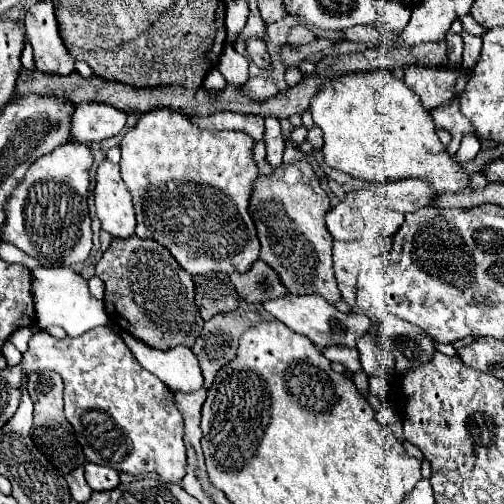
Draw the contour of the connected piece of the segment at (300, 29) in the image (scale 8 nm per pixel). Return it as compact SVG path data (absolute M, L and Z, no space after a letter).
M296 24L296 26L290 28L290 34L288 34L288 40L286 42L290 46L304 46L304 44L312 42L314 38L316 38L316 34L310 28L306 28L304 24Z

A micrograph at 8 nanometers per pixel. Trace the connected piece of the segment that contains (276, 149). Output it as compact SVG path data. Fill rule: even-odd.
M266 118L266 134L264 134L264 144L266 144L266 154L268 162L278 168L282 164L282 154L284 154L284 138L282 138L282 128L278 118Z

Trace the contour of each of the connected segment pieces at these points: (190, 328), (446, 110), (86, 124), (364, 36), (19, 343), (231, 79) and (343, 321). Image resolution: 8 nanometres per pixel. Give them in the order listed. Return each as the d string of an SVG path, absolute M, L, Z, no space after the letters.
M138 236L130 238L114 238L110 248L104 252L100 262L96 264L96 276L104 280L106 292L104 292L104 306L110 316L110 320L130 332L132 336L138 336L144 344L158 348L158 350L170 350L178 344L192 346L194 340L202 332L204 320L200 318L200 312L194 304L194 282L192 276L174 260L174 256L160 246L154 240L142 240Z
M458 98L438 106L436 110L430 112L434 118L434 124L438 128L446 128L452 136L452 140L447 146L447 152L454 156L457 152L457 147L460 146L462 136L466 134L474 134L474 126L470 124L470 120L460 112L460 104Z
M82 102L76 106L72 116L72 132L74 140L92 144L106 138L116 136L126 124L126 112L96 102Z
M352 26L352 28L348 28L346 32L342 32L348 40L352 40L352 42L364 42L366 46L378 46L380 42L378 42L378 38L380 38L380 34L378 34L378 30L376 28L372 28L372 26Z
M28 326L28 328L18 328L16 332L12 332L10 334L10 342L20 350L20 354L24 354L26 350L28 350L28 340L30 340L30 336L34 334L34 330L36 330L36 326Z
M226 44L218 62L218 70L222 72L228 84L244 86L244 82L248 80L248 58L238 54L232 44Z
M286 294L280 296L276 300L268 300L264 302L264 308L278 318L280 322L284 322L288 328L292 328L298 334L308 336L316 346L330 346L330 344L342 344L342 346L356 346L356 340L366 334L370 330L370 318L358 312L340 312L334 304L330 304L326 298L318 296L318 294L310 294L310 296L294 296L294 294Z

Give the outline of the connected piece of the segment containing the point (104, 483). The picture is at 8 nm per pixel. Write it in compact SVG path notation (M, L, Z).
M88 462L86 464L86 482L92 490L112 490L120 484L120 476L112 468Z

